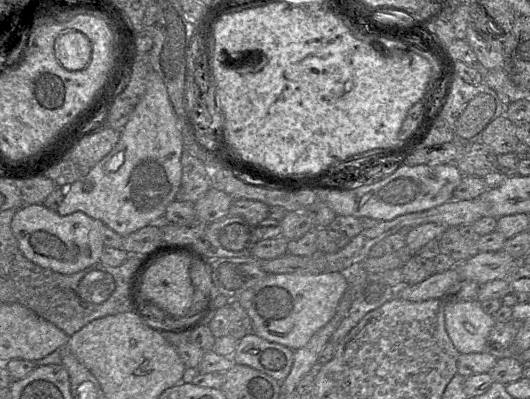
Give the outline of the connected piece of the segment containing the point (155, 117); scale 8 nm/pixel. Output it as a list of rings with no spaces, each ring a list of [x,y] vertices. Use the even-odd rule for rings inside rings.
[[[151,70],[143,98],[134,110],[123,129],[115,147],[93,166],[82,178],[65,189],[63,202],[58,214],[66,216],[76,211],[100,220],[107,227],[125,237],[148,226],[152,220],[164,215],[166,207],[175,199],[181,184],[183,140],[180,119],[176,116],[167,89],[160,76]]]

